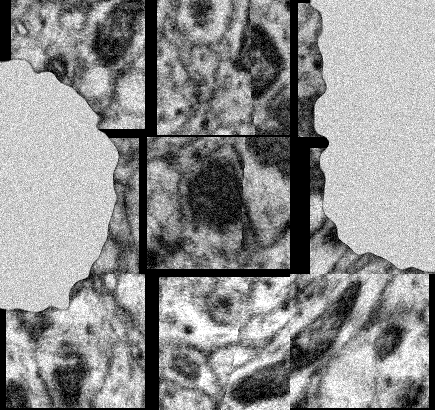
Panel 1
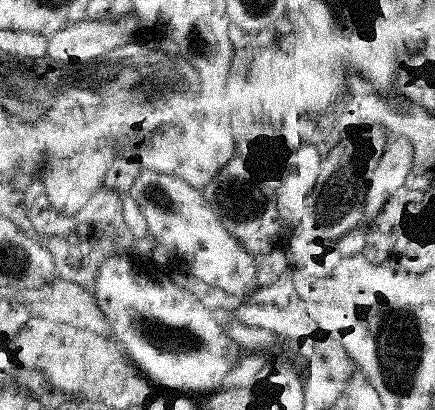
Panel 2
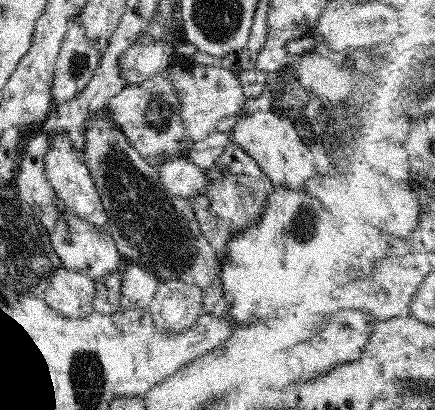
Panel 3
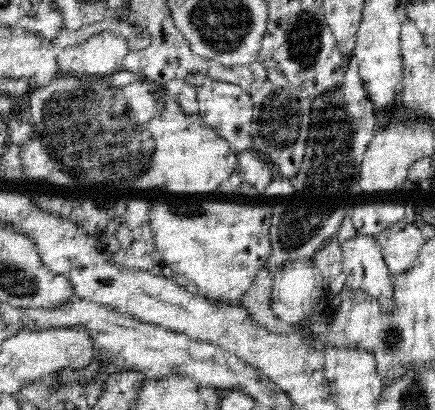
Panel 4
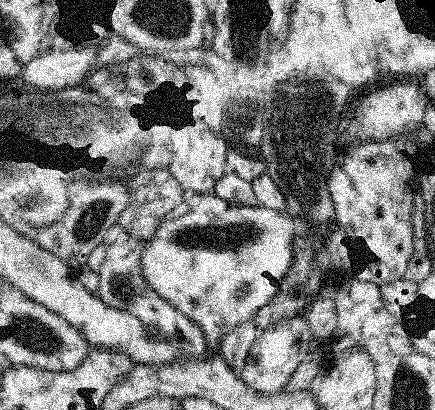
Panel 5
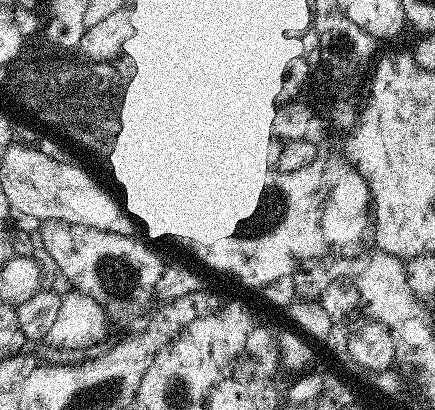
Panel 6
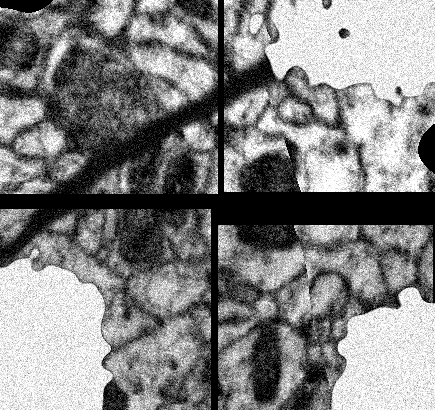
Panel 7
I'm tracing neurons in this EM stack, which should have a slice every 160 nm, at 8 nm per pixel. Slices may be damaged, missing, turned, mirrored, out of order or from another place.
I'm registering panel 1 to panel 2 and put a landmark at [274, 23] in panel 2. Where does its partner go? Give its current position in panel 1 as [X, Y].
[185, 37]

